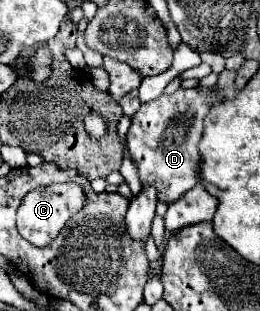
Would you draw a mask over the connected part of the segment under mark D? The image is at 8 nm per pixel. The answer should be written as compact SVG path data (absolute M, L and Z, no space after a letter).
M223 69L217 83L221 91L201 95L195 89L179 89L173 95L161 95L155 101L143 103L139 111L133 115L131 127L127 133L127 149L139 171L141 185L155 187L159 201L169 205L197 185L199 181L197 169L201 159L201 155L197 153L197 141L201 139L201 133L203 133L203 119L215 101L221 103L237 95L233 85L235 77L237 77L237 71Z

